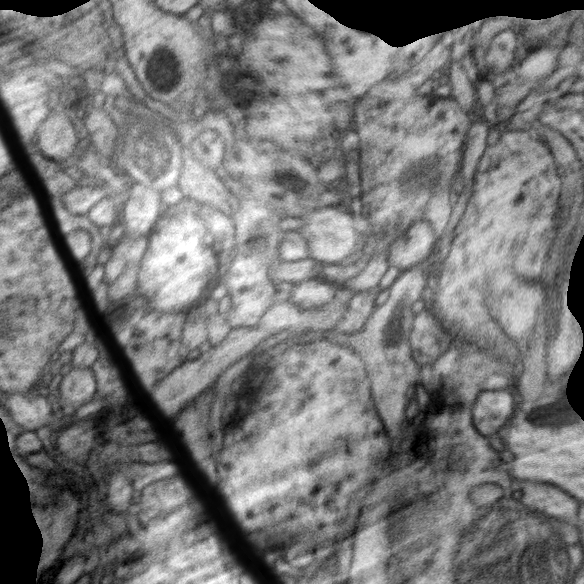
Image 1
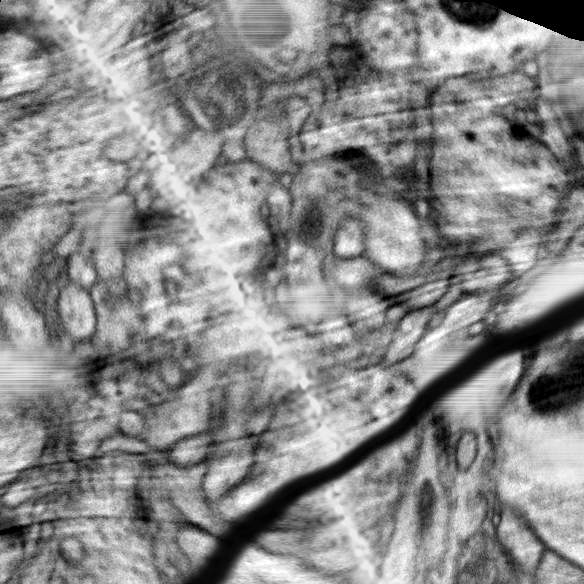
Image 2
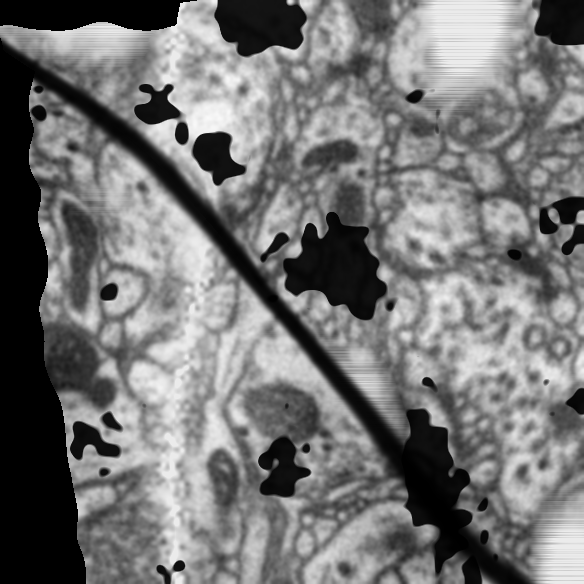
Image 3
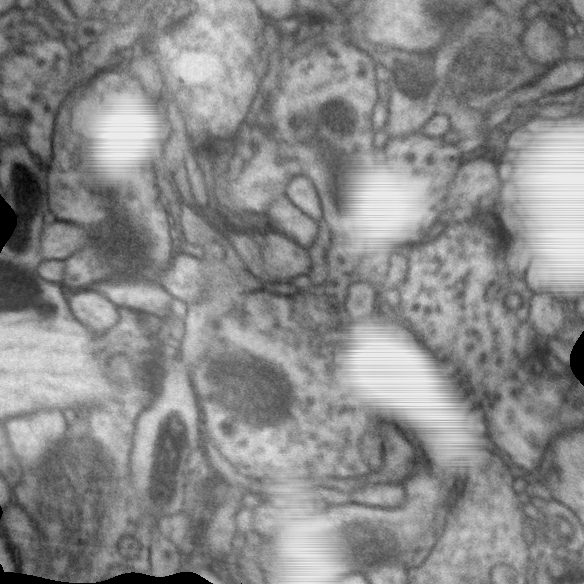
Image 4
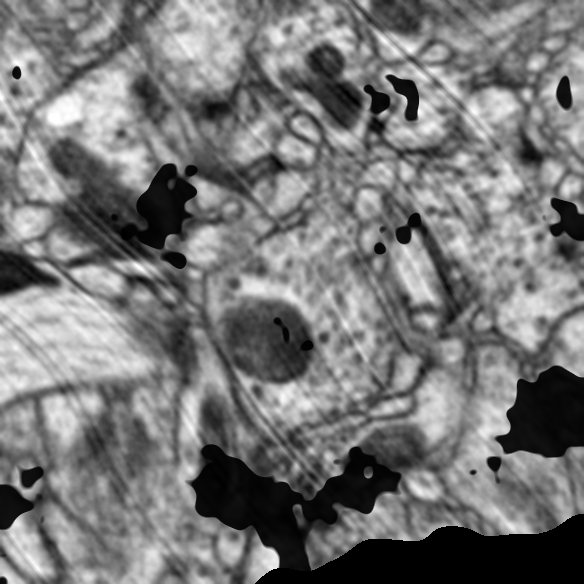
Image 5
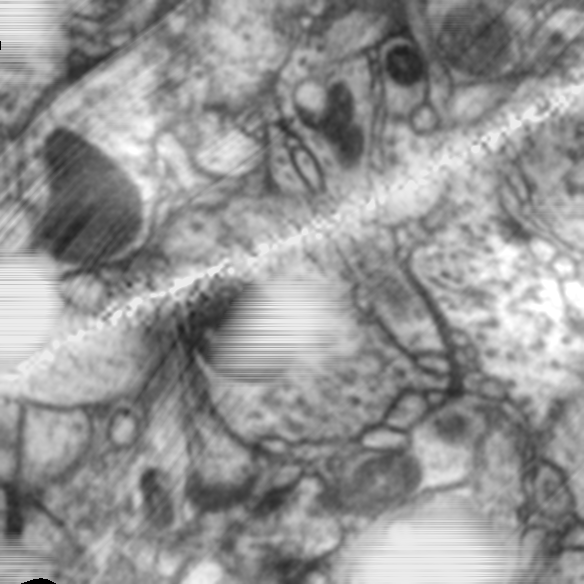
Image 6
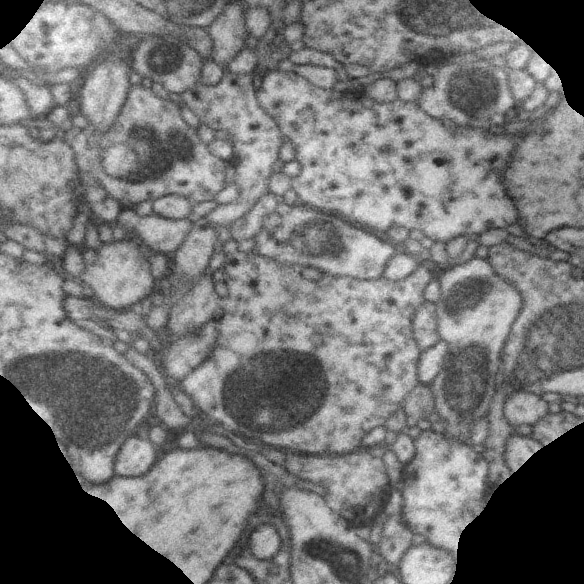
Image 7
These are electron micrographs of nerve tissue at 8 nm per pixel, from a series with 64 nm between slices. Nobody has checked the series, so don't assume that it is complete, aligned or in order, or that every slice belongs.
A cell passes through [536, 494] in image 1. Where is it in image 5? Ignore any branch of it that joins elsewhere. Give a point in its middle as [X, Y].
[65, 418]

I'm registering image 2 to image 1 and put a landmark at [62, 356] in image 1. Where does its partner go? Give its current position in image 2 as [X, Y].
[56, 262]

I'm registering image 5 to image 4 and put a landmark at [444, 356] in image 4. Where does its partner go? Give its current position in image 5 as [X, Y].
[459, 259]

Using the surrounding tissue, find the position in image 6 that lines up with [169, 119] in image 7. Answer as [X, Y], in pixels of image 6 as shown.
[364, 109]

